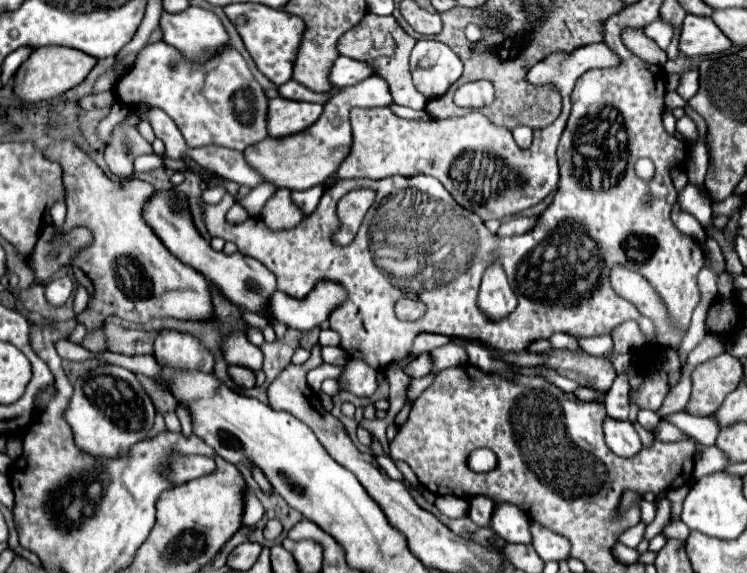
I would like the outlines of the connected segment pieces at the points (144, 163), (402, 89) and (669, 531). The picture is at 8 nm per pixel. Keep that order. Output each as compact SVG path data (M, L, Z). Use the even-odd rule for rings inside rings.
M145 154L145 156L139 156L135 160L135 170L137 172L147 172L147 170L155 170L155 168L161 168L163 166L163 160L161 156L157 154Z
M367 12L367 16L363 16L363 20L351 28L349 32L345 32L337 44L337 50L343 56L349 58L359 58L365 60L369 64L377 66L377 74L383 76L391 88L393 100L399 106L409 106L413 110L423 110L427 98L423 94L419 94L411 82L411 74L409 74L409 54L415 46L415 38L411 38L409 34L405 34L405 30L397 24L397 20L393 16L377 16ZM361 32L371 32L371 36L361 40Z
M669 520L665 524L665 528L661 530L661 534L665 534L667 538L675 538L675 540L685 542L687 536L689 536L689 528L683 522L679 522L679 520Z

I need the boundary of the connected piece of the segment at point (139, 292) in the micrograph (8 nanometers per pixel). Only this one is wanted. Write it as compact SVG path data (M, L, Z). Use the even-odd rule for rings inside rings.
M73 140L53 142L43 156L59 162L67 184L67 218L63 232L75 226L87 226L93 232L91 248L73 258L75 280L87 288L89 304L77 316L87 332L101 326L107 316L119 316L129 322L149 322L153 318L175 318L203 322L213 316L209 286L203 274L175 258L157 238L143 218L143 206L155 194L155 188L143 180L109 180Z

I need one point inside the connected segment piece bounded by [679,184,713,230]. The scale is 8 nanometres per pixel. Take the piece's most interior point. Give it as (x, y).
(691, 200)

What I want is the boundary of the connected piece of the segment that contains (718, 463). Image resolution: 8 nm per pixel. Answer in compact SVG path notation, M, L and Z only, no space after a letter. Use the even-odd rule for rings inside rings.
M696 441L696 448L702 452L702 457L695 460L694 463L693 477L695 479L719 470L725 470L730 465L725 454L717 446L705 447Z

